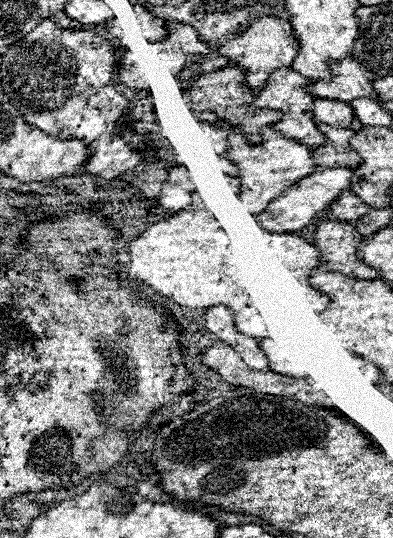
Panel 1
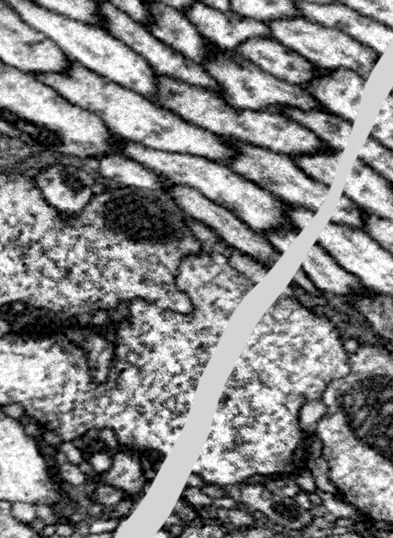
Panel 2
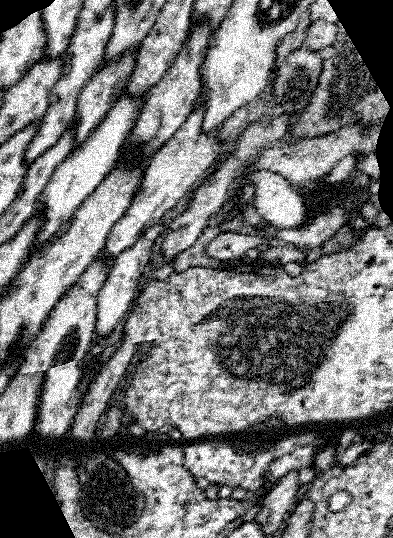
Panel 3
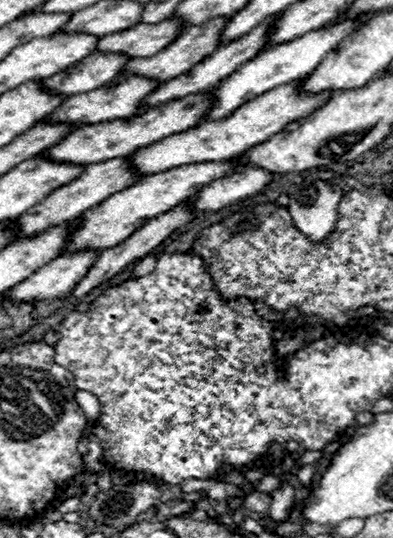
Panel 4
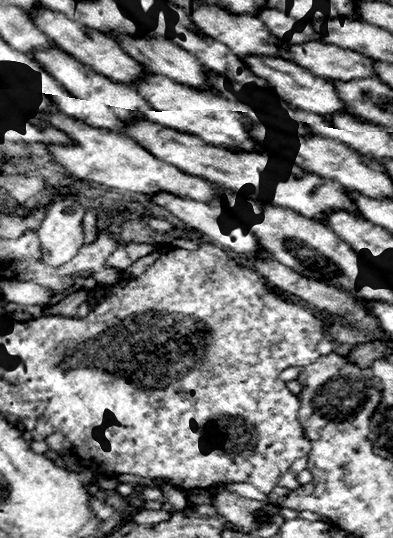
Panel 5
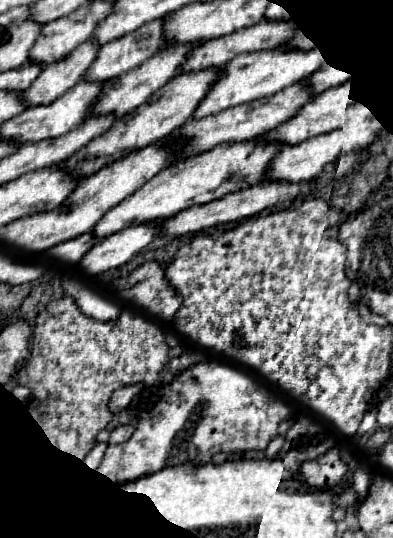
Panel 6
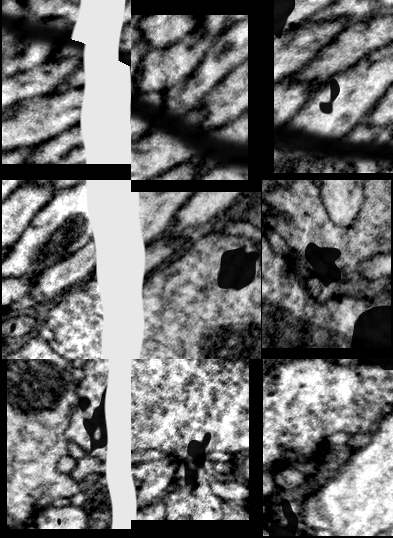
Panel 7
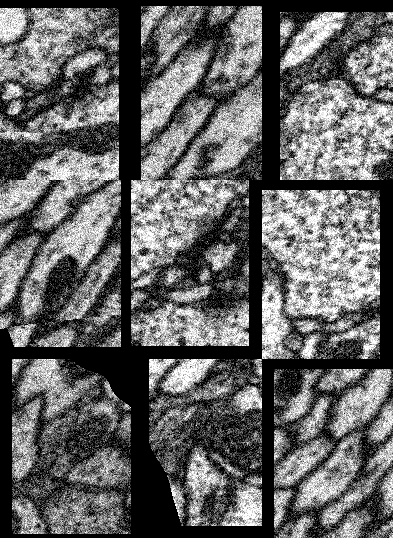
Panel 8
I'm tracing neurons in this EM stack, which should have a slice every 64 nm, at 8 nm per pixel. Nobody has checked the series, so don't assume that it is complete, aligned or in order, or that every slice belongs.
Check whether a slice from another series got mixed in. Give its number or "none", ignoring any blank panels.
1

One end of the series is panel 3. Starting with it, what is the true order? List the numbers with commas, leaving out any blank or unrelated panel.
3, 5, 7, 8, 6, 4, 2

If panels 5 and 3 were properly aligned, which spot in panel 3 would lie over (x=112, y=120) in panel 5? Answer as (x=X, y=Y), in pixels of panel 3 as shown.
(x=167, y=119)

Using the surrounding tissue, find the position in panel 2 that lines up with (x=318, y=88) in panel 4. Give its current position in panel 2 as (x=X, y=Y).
(x=67, y=80)

